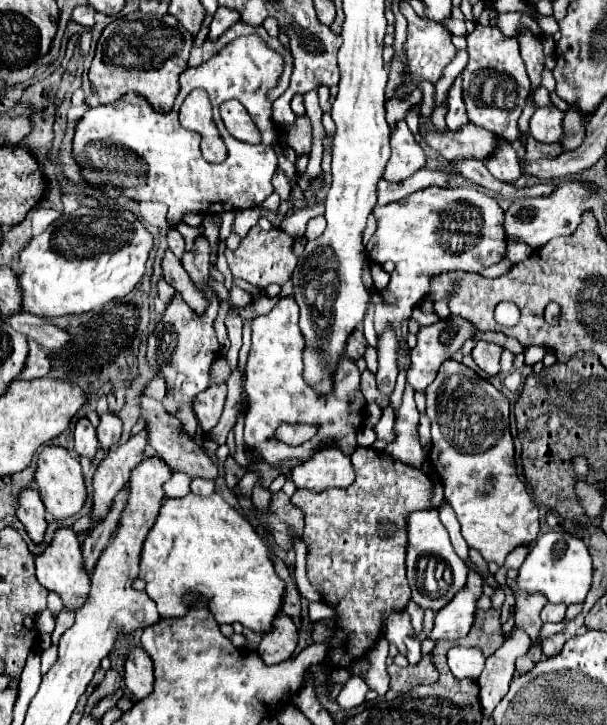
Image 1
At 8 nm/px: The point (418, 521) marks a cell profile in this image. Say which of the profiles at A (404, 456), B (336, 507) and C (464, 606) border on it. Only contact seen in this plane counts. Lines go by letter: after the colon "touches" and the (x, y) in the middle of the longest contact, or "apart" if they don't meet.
A: apart
B: touches (406, 547)
C: touches (456, 593)

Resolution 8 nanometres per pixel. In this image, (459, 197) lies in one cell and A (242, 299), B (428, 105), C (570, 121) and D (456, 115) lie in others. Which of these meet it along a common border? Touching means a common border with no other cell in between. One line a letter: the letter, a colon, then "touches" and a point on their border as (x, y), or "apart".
A: apart
B: apart
C: apart
D: apart

